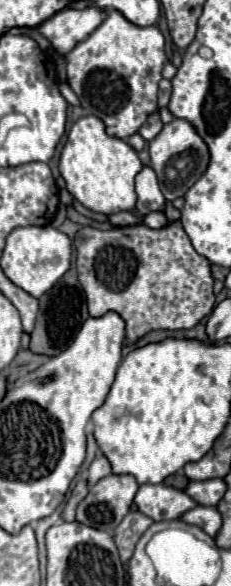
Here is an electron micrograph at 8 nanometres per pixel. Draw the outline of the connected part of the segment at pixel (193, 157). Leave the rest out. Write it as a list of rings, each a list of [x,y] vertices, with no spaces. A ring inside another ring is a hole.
[[[172,119],[164,129],[150,141],[150,167],[158,177],[158,185],[166,201],[184,197],[184,193],[198,181],[208,165],[208,147],[196,133],[196,129],[184,119]]]

